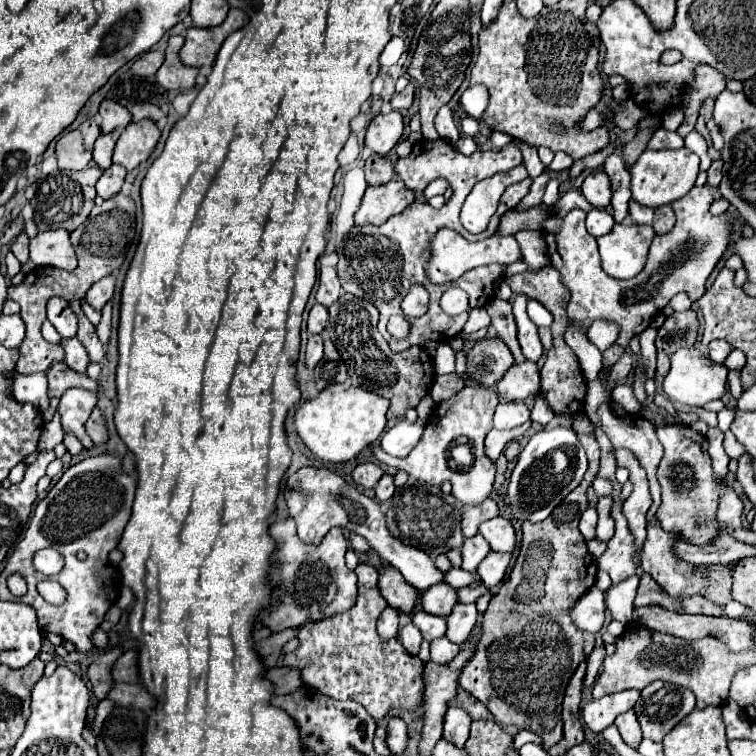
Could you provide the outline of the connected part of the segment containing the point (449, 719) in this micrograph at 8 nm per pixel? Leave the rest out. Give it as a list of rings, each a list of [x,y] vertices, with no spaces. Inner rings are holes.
[[[450,706],[448,712],[446,712],[446,718],[444,718],[442,738],[452,742],[458,748],[464,748],[464,744],[468,740],[468,734],[470,734],[470,722],[472,720],[470,720],[468,712],[464,712],[462,708]]]

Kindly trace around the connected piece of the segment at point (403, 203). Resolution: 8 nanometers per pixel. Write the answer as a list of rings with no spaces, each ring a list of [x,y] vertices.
[[[398,178],[382,186],[370,186],[366,188],[362,206],[356,212],[356,226],[364,226],[364,224],[378,226],[386,222],[386,218],[400,214],[414,200],[416,200],[414,192],[408,190],[404,182]]]

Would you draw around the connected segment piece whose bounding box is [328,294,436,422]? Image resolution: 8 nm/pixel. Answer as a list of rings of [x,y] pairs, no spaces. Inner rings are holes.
[[[342,294],[338,302],[334,302],[330,308],[330,320],[328,320],[328,334],[334,346],[338,348],[342,360],[346,362],[348,376],[352,386],[360,386],[368,392],[374,392],[378,396],[384,396],[390,400],[388,408],[388,420],[396,422],[404,418],[404,412],[410,406],[418,406],[418,402],[430,392],[430,386],[434,382],[434,360],[422,346],[408,348],[408,354],[390,352],[388,342],[378,332],[378,310],[362,300],[354,298],[352,294]]]

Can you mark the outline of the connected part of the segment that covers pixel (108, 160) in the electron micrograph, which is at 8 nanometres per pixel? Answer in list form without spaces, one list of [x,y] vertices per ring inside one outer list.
[[[122,128],[110,132],[110,134],[100,134],[96,144],[94,144],[94,162],[98,168],[106,168],[112,164],[112,150],[116,146],[116,140],[118,136],[122,134]]]

